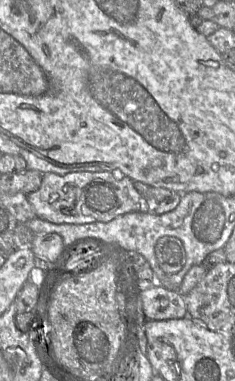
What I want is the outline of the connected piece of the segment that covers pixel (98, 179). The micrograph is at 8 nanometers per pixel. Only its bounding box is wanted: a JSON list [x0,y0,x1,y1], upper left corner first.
[27,171,149,224]

